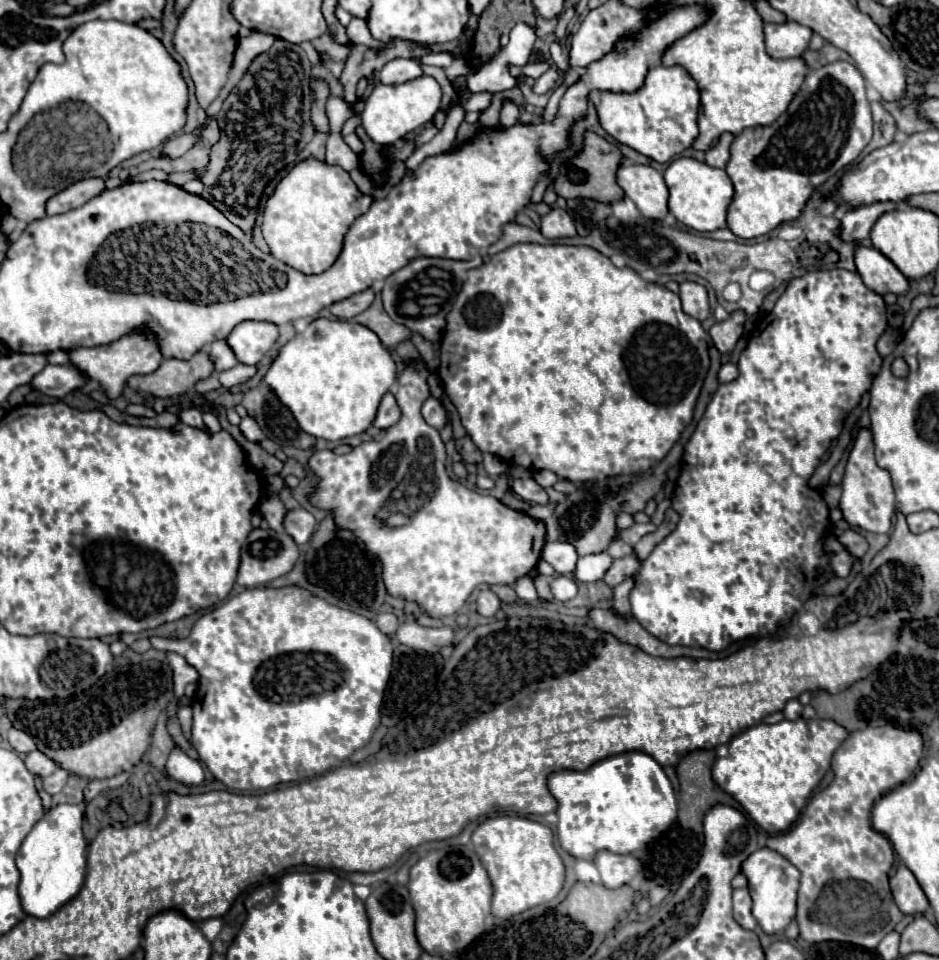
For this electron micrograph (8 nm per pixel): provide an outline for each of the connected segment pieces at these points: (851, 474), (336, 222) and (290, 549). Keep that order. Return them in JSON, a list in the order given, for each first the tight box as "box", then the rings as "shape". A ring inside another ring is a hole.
[{"box":[839,429,895,533],"shape":[[[859,429],[855,437],[841,487],[843,487],[843,493],[841,493],[839,509],[843,513],[843,519],[851,527],[859,527],[871,533],[887,533],[891,529],[891,519],[895,515],[895,491],[893,491],[889,471],[879,467],[875,461],[873,439],[869,429]]]},{"box":[261,157,390,273],"shape":[[[313,157],[295,163],[265,201],[261,231],[271,255],[301,273],[323,273],[335,263],[353,221],[367,213],[373,200],[382,199],[390,189],[386,183],[376,187],[373,195],[361,195],[351,177],[337,165],[327,165]]]},{"box":[237,529,297,587],"shape":[[[253,529],[241,547],[237,583],[259,587],[291,571],[297,559],[297,545],[287,533],[273,529]]]}]

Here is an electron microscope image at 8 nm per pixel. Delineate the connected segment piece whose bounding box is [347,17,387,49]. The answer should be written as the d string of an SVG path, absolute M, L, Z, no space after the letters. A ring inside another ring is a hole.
M361 17L351 19L351 23L347 25L347 35L349 35L351 43L361 43L361 45L367 45L371 49L385 49L387 47L385 43L371 37L371 33L367 31L367 23Z

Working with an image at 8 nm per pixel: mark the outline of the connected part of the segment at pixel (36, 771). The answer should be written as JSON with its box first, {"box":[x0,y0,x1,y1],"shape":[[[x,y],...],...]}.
{"box":[25,751,57,777],"shape":[[[31,751],[25,757],[25,767],[29,773],[33,773],[37,777],[49,777],[57,769],[57,765],[51,763],[51,759],[47,759],[41,751]]]}

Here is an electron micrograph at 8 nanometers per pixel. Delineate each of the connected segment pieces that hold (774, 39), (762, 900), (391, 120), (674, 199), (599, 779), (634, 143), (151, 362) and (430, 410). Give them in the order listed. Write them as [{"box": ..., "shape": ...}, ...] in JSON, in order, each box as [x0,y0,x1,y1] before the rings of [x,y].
[{"box":[765,21,813,59],"shape":[[[787,21],[785,25],[765,23],[765,47],[767,53],[775,59],[791,59],[801,57],[809,47],[813,31],[795,21]]]},{"box":[741,847,801,933],"shape":[[[761,847],[755,853],[751,853],[743,865],[741,873],[749,881],[749,891],[753,899],[753,917],[761,925],[765,933],[779,933],[783,931],[789,921],[795,917],[795,903],[797,903],[797,889],[801,873],[795,865],[791,865],[783,855],[769,847]]]},{"box":[361,75,441,145],"shape":[[[421,75],[419,79],[401,85],[377,85],[367,97],[365,111],[361,113],[361,125],[365,133],[379,145],[391,145],[401,137],[429,123],[441,109],[441,87],[433,77]]]},{"box":[665,157,733,231],"shape":[[[679,157],[665,169],[665,183],[669,187],[669,213],[689,229],[695,231],[715,231],[725,227],[727,207],[733,197],[733,183],[725,169],[709,167],[689,157]]]},{"box":[547,751,677,859],"shape":[[[627,751],[619,755],[605,757],[591,765],[587,771],[555,771],[547,779],[551,795],[557,799],[557,839],[559,845],[577,859],[593,859],[595,851],[607,849],[613,853],[633,853],[645,847],[649,841],[659,837],[677,817],[677,799],[661,765],[643,751]]]},{"box":[597,65,699,163],"shape":[[[679,65],[675,67],[649,67],[643,85],[633,93],[613,93],[599,91],[597,119],[601,127],[619,143],[659,161],[667,163],[675,155],[691,147],[697,135],[697,109],[699,109],[699,89],[687,71]]]},{"box":[69,333,163,399],"shape":[[[131,333],[131,335],[127,335],[123,339],[117,339],[117,341],[109,343],[109,345],[91,347],[91,349],[87,349],[87,347],[75,349],[75,351],[69,353],[69,359],[71,359],[69,363],[73,367],[77,367],[83,375],[87,375],[91,381],[97,381],[109,399],[119,399],[121,393],[123,393],[125,381],[131,375],[153,373],[159,367],[163,357],[161,357],[153,337],[145,337],[141,333]]]},{"box":[421,397,447,429],"shape":[[[429,397],[429,399],[423,403],[421,415],[423,415],[425,423],[429,423],[429,425],[435,427],[435,429],[441,429],[441,427],[445,425],[445,421],[447,421],[447,411],[445,411],[443,405],[441,405],[437,399],[433,399],[433,397]]]}]

